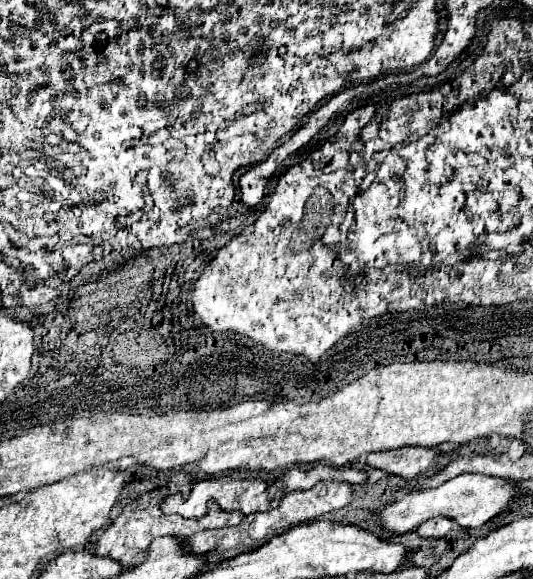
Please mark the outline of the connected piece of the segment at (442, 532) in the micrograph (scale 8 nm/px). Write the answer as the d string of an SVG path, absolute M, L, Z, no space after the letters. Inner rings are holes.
M437 518L437 520L427 520L425 524L421 524L417 528L417 534L419 538L429 538L429 540L435 540L435 538L445 538L447 532L451 530L453 522L449 518Z

